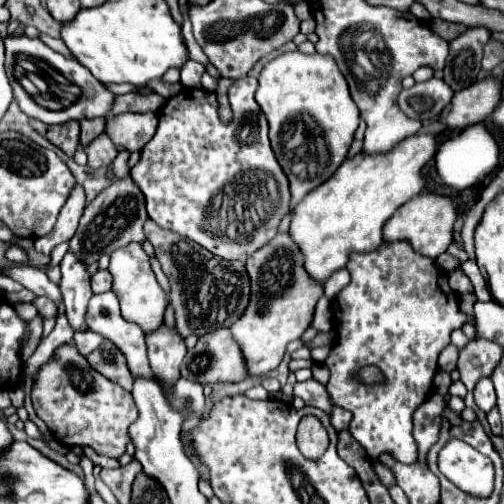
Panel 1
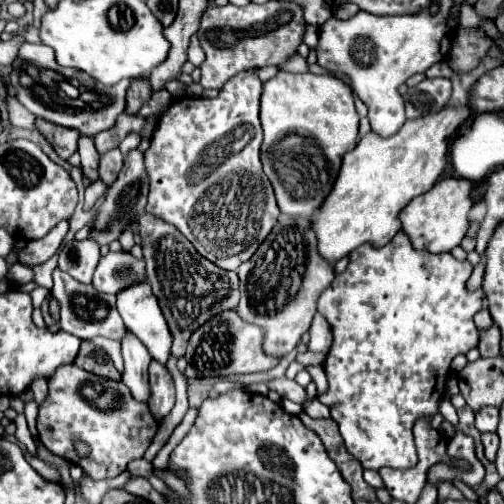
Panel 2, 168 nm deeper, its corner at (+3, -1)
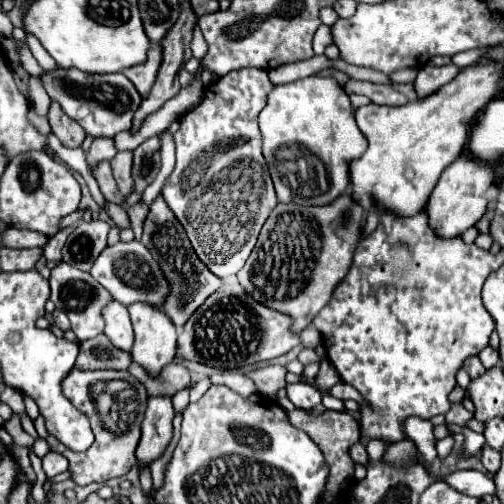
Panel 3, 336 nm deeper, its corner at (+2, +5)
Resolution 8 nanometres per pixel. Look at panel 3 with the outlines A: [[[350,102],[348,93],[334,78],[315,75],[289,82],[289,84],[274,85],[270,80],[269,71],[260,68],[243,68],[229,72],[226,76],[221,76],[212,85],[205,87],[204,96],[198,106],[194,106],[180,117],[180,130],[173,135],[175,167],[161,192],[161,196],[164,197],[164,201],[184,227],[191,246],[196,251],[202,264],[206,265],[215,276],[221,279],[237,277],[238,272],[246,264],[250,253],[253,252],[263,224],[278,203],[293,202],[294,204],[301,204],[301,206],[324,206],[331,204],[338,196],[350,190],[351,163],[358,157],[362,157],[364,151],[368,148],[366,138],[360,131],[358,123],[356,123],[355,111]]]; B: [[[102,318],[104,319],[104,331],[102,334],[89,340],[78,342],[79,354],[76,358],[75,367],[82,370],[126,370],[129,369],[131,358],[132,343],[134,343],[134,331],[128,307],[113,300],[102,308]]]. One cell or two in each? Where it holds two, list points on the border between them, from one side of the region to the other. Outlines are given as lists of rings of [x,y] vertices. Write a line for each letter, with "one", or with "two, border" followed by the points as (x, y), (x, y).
A: two, border (274, 85), (259, 112), (258, 126), (262, 136), (261, 152), (279, 202)
B: two, border (103, 332), (112, 344), (128, 351)

